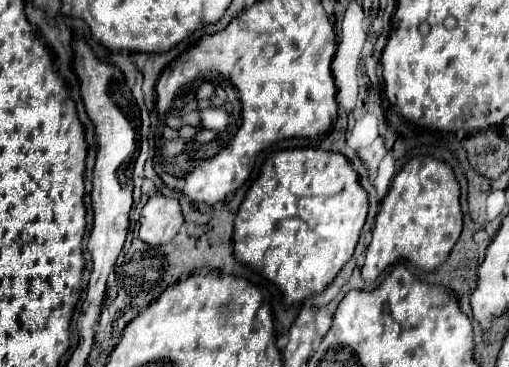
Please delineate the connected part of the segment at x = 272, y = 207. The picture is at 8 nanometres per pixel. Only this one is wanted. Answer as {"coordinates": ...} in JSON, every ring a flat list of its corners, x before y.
{"coordinates":[[317,147,281,149,265,159,259,177,253,181,239,205,233,235,235,257,273,281,283,293,287,305,301,303,305,297,321,293,351,259,365,217,367,191,361,187,357,171,343,153]]}

